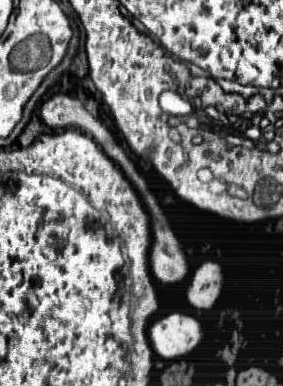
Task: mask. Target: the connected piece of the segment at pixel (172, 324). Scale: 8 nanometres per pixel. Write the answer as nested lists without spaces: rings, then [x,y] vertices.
[[[170,312],[156,318],[148,328],[152,350],[164,360],[180,360],[192,354],[206,338],[198,318],[184,312]]]

